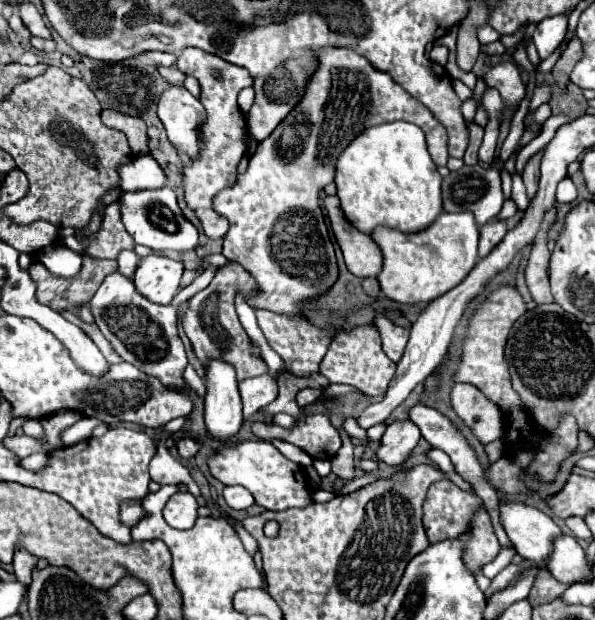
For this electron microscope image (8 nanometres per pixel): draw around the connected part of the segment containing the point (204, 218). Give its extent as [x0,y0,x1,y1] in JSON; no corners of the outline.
[177,47,253,227]

